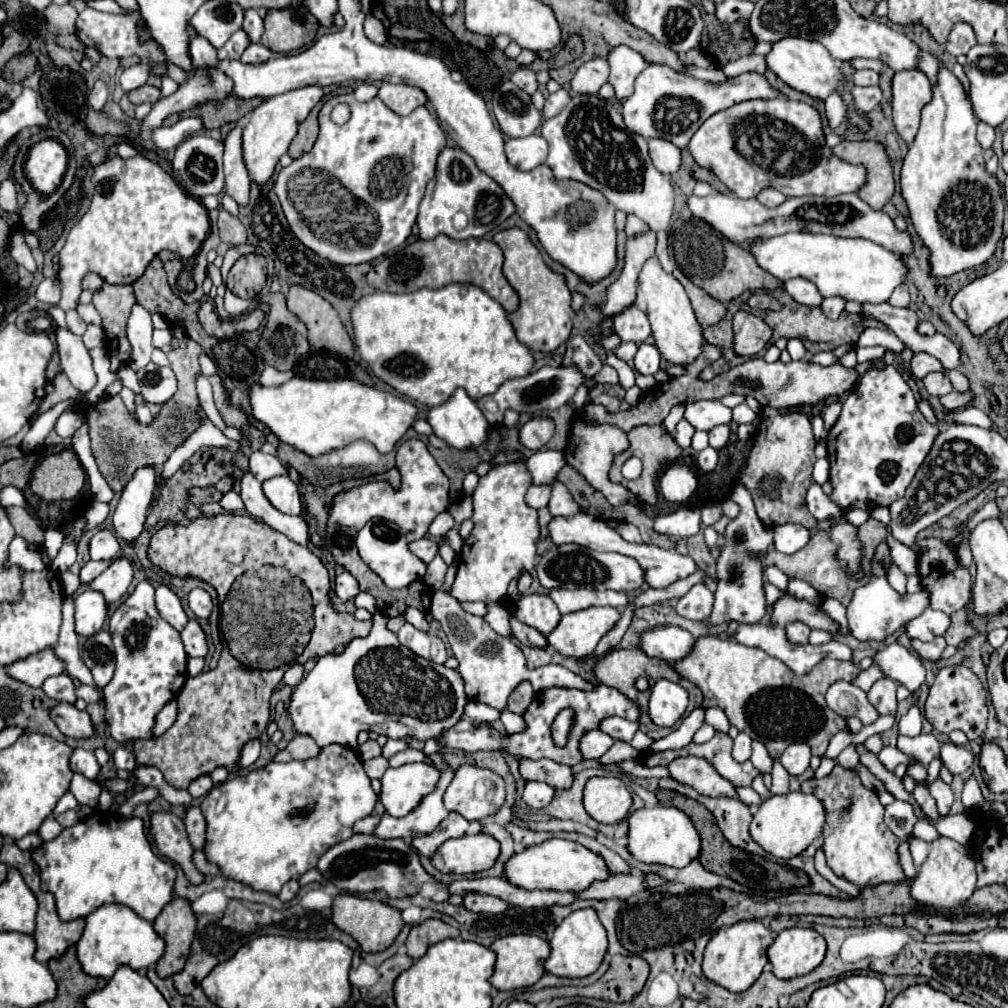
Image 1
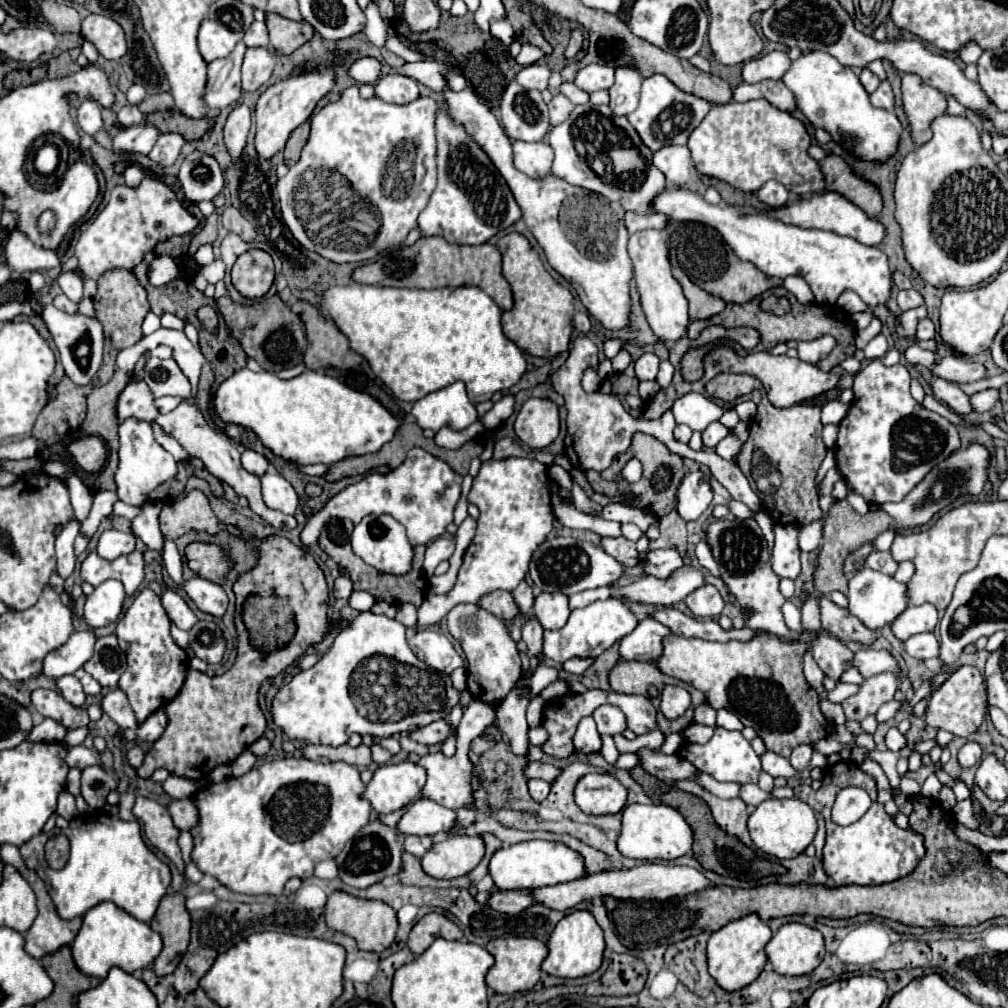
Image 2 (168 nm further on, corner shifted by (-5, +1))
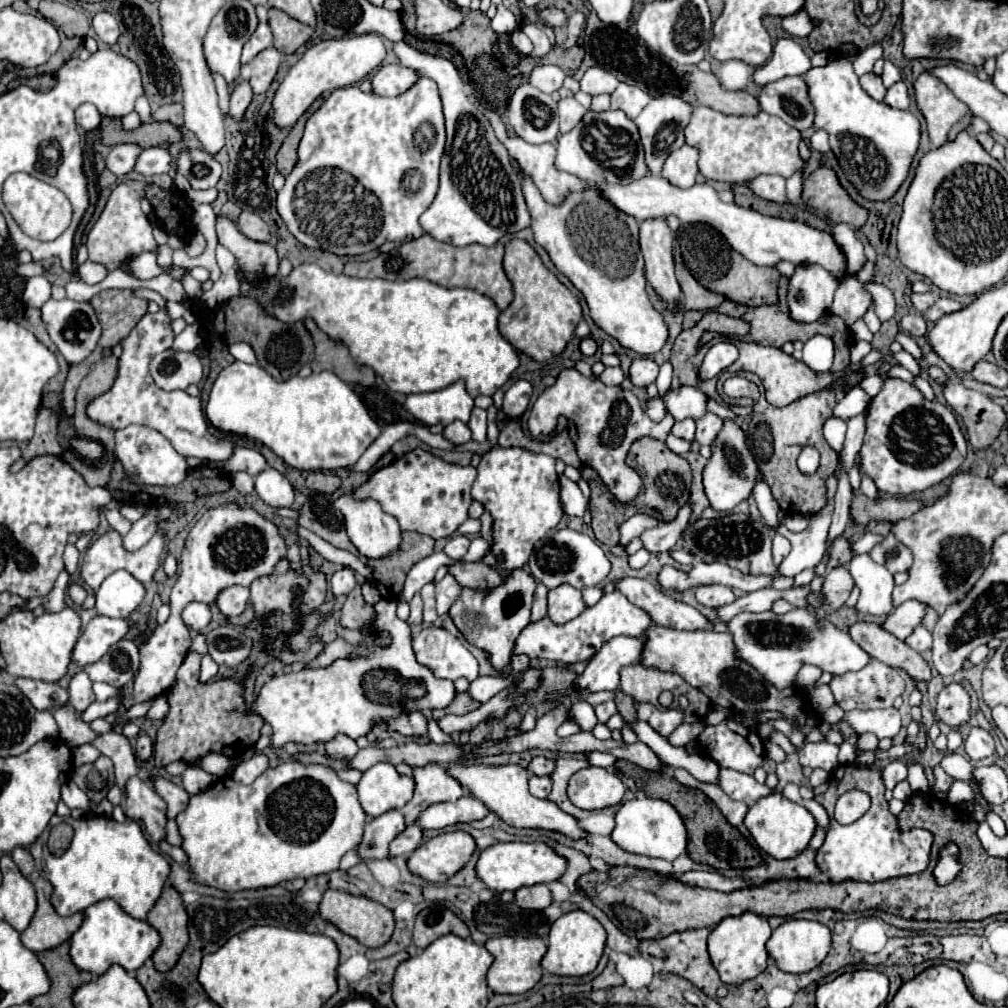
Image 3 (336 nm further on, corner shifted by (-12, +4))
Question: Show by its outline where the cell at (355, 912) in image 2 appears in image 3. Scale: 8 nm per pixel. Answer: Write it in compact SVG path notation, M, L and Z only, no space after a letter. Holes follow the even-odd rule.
M327 889L323 893L323 899L319 903L319 915L325 921L333 923L339 931L357 939L361 945L365 945L369 949L385 945L393 933L393 927L395 927L395 919L393 919L391 909L387 909L381 903L371 901L367 897L355 897L355 895L349 895L345 891L333 891L333 889Z

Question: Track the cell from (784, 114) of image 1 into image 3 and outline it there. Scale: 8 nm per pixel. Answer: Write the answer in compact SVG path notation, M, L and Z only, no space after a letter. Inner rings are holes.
M697 107L685 127L685 143L699 151L699 171L707 179L727 183L743 183L763 173L791 177L803 165L797 149L799 141L797 129L763 111L757 117L735 117L721 115L709 107Z

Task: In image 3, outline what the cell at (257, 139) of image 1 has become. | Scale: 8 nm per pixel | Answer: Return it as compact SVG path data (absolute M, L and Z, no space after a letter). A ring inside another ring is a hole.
M377 33L327 39L327 41L321 41L313 47L309 47L305 51L305 55L289 69L289 73L285 75L285 79L281 81L281 85L275 93L273 121L277 123L277 127L291 129L295 125L295 121L307 111L307 107L317 97L365 79L375 67L381 65L383 59L385 59L385 45Z

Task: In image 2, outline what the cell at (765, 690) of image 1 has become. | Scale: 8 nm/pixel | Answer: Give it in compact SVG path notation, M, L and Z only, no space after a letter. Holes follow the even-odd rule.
M824 632L810 644L800 640L788 644L772 634L760 634L750 642L708 642L670 634L664 642L658 668L664 674L670 674L672 678L704 692L706 702L712 708L726 708L736 714L744 726L756 730L768 750L788 758L794 746L814 746L834 730L834 726L820 712L814 688L804 678L802 658L808 650L812 650L812 656L822 672L832 674L832 680L838 680L852 668L850 660L854 658L854 652L848 650L838 638Z

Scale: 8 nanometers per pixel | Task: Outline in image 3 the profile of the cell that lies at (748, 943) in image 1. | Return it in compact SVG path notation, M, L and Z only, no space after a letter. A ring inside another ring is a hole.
M743 913L739 917L727 917L719 925L715 925L707 939L707 949L709 949L713 967L721 975L721 981L729 985L739 985L763 973L769 963L769 955L765 949L765 943L769 937L771 937L771 927L767 919L761 915L753 915L753 913Z

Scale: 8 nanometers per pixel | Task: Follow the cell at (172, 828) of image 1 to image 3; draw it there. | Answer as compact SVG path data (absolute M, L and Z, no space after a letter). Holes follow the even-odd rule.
M129 777L125 783L121 807L129 819L141 821L145 825L145 831L153 841L165 839L165 801L147 781Z

